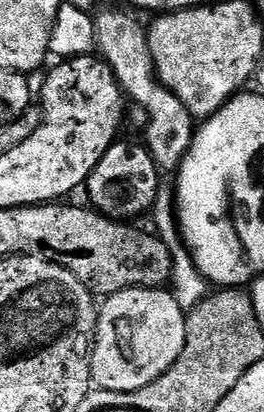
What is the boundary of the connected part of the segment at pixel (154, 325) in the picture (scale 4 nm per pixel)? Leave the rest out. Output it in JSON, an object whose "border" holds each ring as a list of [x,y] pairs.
{"border":[[[169,289],[161,290],[125,290],[119,294],[111,294],[101,303],[98,312],[98,331],[94,337],[94,352],[90,356],[90,377],[93,385],[99,390],[108,392],[136,392],[144,388],[144,384],[152,384],[184,352],[186,339],[187,311],[176,304],[173,293]]]}

